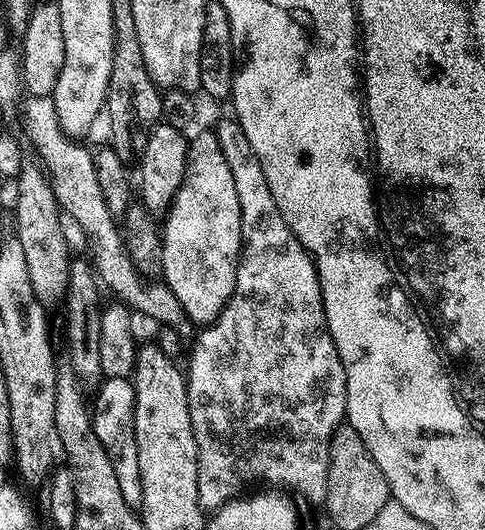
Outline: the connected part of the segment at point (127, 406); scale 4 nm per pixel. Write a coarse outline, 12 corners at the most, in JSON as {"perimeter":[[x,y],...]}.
{"perimeter":[[105,377],[92,398],[95,435],[123,500],[143,503],[135,391]]}

